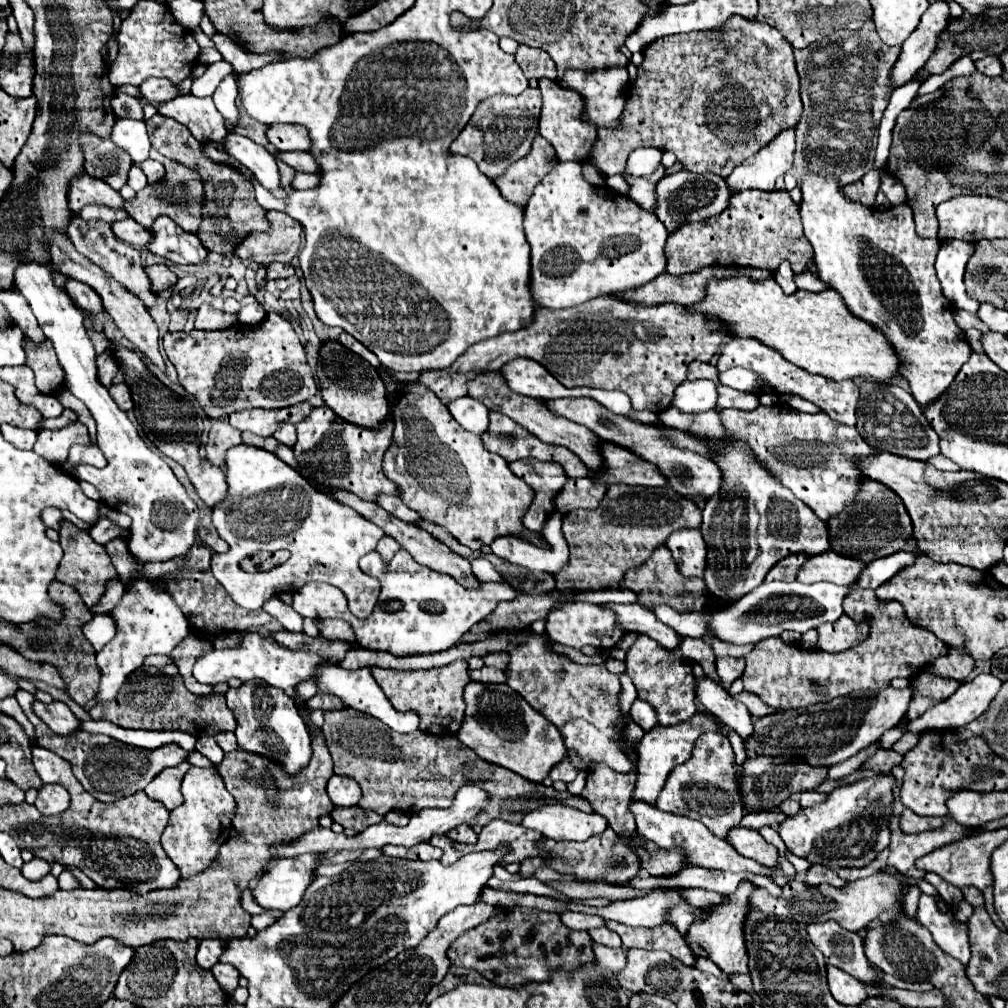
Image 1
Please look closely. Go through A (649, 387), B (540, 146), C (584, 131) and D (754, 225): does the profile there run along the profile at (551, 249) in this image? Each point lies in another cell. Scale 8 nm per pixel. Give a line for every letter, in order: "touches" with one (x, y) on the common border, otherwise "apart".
A: touches (579, 303)
B: touches (539, 182)
C: touches (570, 160)
D: touches (666, 254)

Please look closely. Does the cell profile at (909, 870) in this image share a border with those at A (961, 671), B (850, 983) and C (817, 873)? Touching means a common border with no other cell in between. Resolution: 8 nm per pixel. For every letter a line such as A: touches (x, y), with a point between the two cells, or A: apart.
A: apart
B: apart
C: touches (841, 877)

